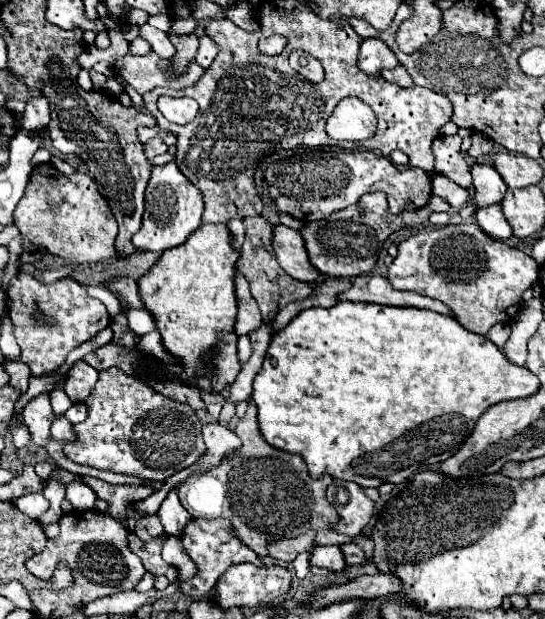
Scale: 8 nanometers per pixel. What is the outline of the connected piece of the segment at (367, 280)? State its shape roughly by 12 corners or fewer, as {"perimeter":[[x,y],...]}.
{"perimeter":[[355,277],[337,301],[363,301],[431,309],[449,315],[441,301],[397,291],[385,277]]}

